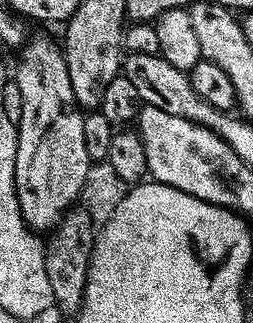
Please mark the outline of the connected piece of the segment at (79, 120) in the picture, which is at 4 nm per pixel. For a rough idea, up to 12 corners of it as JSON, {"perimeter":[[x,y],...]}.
{"perimeter":[[64,51],[20,53],[16,180],[30,229],[54,231],[93,157]]}

